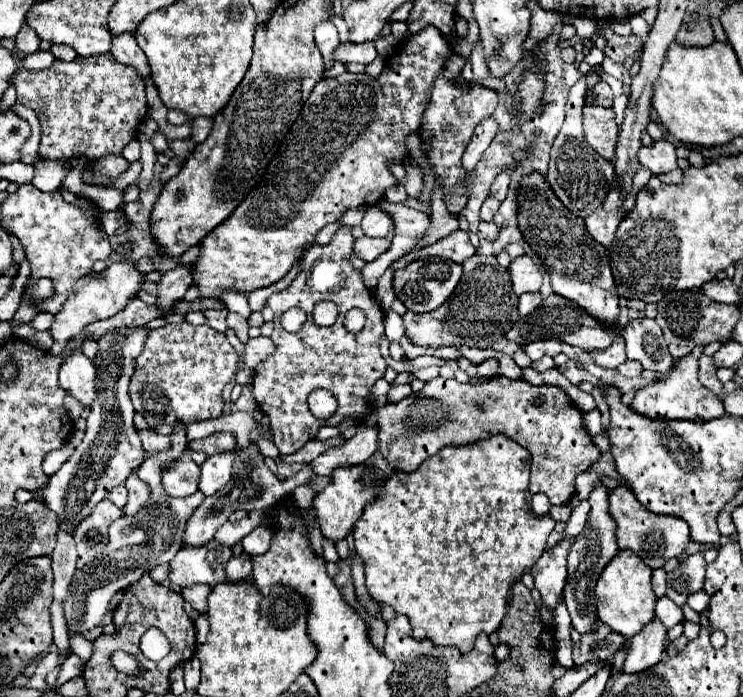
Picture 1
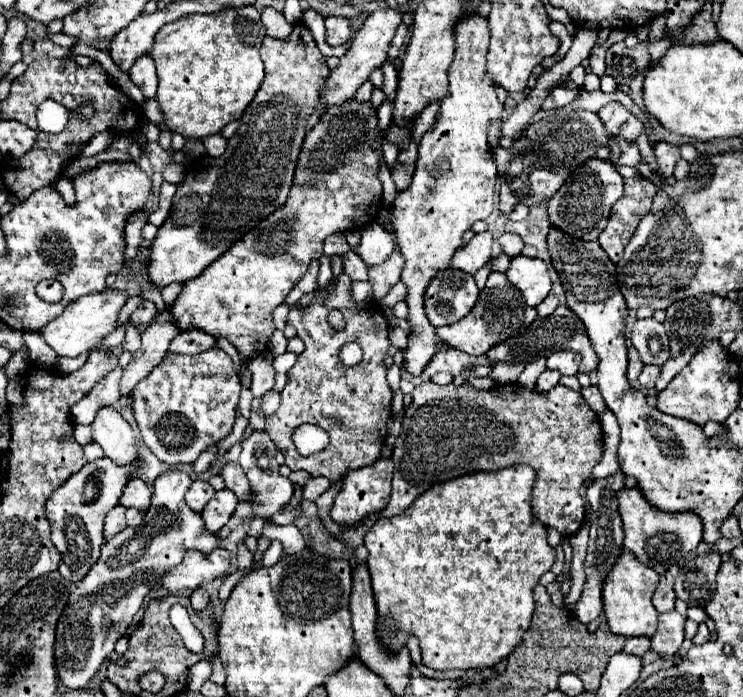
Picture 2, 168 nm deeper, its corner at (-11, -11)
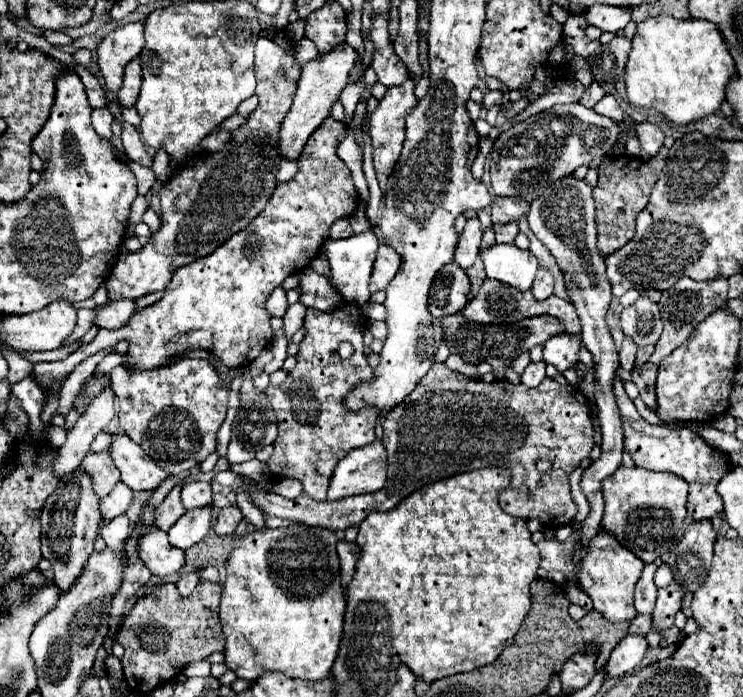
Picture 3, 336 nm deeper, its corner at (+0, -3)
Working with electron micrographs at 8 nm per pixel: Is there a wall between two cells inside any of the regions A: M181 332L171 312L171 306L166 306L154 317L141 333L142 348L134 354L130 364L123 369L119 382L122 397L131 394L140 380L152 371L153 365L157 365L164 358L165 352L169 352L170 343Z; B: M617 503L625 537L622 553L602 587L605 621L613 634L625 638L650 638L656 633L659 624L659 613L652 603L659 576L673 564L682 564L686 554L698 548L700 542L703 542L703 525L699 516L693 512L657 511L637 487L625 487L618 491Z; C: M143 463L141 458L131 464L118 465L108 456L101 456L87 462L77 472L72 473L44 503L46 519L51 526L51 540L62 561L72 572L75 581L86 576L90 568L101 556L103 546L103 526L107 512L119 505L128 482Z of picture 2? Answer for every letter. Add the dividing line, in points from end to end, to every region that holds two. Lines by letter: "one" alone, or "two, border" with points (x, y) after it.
A: one
B: two, border (623, 549), (627, 549), (641, 563), (648, 565), (659, 575)
C: one

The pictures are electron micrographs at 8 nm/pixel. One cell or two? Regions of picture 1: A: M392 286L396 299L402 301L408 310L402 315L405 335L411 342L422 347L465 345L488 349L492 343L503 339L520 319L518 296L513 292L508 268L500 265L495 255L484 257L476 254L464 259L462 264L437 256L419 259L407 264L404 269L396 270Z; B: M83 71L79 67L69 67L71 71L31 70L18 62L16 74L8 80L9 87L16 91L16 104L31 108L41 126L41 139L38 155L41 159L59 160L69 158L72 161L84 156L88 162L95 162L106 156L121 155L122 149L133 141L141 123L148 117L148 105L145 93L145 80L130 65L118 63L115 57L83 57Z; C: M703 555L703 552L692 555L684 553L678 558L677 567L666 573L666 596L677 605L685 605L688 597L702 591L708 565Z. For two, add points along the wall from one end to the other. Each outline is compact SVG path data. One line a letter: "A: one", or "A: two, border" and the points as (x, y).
A: two, border (462, 264), (462, 274), (458, 283), (451, 294), (439, 306), (427, 312), (408, 310)
B: one
C: one

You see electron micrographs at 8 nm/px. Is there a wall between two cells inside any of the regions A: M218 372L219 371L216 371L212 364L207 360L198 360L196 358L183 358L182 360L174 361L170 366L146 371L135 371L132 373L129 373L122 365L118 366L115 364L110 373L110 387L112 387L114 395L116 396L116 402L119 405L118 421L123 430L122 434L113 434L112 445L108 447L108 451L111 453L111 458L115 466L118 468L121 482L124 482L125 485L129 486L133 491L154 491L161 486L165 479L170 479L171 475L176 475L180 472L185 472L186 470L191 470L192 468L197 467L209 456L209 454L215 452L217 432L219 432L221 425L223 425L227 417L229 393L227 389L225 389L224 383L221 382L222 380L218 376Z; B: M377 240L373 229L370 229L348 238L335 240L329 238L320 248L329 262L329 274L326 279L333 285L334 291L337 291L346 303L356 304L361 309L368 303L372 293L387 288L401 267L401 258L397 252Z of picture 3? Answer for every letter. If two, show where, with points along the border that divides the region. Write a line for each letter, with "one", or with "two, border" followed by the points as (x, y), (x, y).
A: two, border (121, 434), (128, 436), (170, 475)
B: two, border (381, 244), (376, 250), (369, 277), (368, 288), (372, 292)

